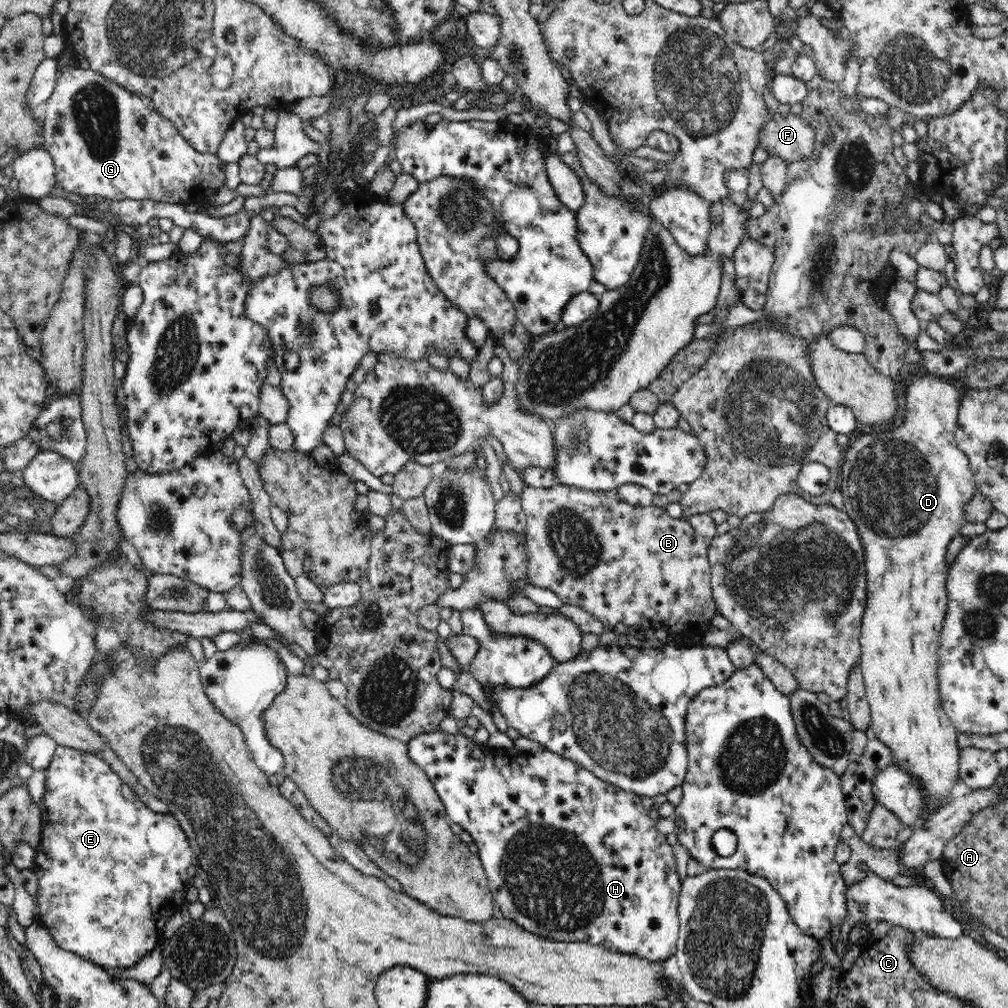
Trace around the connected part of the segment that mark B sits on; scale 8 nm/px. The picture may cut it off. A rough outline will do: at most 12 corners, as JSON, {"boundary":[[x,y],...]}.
{"boundary":[[525,486],[525,582],[696,636],[710,540],[617,490]]}

